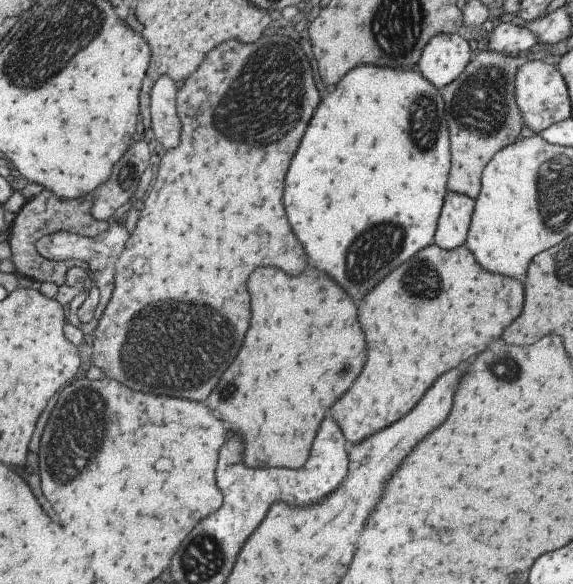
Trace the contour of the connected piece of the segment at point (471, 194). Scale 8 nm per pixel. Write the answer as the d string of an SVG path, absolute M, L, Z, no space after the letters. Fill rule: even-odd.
M476 50L473 55L472 62L468 62L467 68L463 70L459 77L455 78L454 81L440 89L440 94L443 96L444 100L444 110L448 110L448 130L452 130L452 178L448 178L448 192L464 194L464 196L468 196L468 198L472 199L476 198L480 188L480 176L482 174L482 169L486 166L488 160L490 160L490 158L492 158L498 150L502 150L504 146L508 146L508 144L512 144L512 142L516 140L516 136L518 136L518 132L520 132L523 124L520 112L516 106L516 100L514 100L514 76L516 76L516 70L520 68L523 60L530 62L527 58L523 58L523 56L503 55L495 52Z

